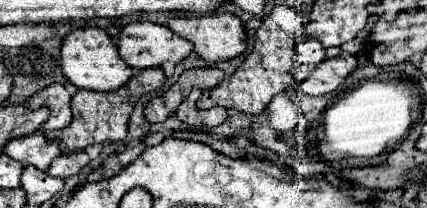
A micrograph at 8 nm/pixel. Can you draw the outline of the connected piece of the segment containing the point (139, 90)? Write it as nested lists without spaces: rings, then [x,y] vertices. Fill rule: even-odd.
[[[144,70],[132,80],[128,80],[128,86],[122,86],[114,92],[90,92],[90,90],[78,90],[78,94],[72,98],[72,122],[64,130],[60,130],[60,148],[62,154],[70,154],[76,150],[84,150],[90,144],[104,144],[104,142],[118,142],[126,138],[128,132],[128,118],[134,110],[134,104],[140,100],[140,96],[154,92],[162,88],[164,84],[164,72],[158,70]]]

